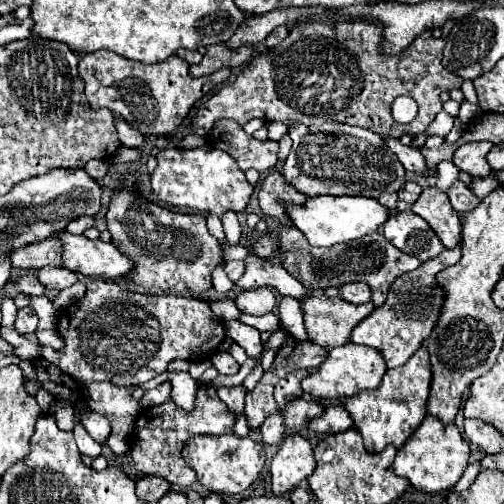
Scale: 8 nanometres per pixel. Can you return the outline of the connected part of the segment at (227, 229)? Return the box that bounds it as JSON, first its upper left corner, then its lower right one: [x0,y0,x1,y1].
[221,211,241,245]

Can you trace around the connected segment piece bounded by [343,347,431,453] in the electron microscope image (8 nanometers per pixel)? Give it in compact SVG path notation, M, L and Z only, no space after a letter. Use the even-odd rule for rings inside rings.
M419 347L403 367L387 369L377 389L361 391L343 401L343 407L349 411L353 427L361 433L365 449L369 453L383 451L387 445L395 445L399 449L413 435L413 431L427 415L425 403L429 397L429 385L431 385L429 353L425 347Z

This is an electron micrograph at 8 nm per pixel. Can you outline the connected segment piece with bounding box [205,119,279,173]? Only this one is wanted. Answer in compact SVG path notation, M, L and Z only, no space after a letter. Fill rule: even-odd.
M223 119L219 121L205 141L217 149L227 151L233 155L237 165L247 171L247 169L257 169L259 173L271 171L277 163L277 151L279 143L275 141L257 141L251 135L247 135L239 123Z

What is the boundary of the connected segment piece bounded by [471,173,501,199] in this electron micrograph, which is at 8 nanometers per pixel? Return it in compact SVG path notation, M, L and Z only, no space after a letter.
M491 173L489 177L483 177L483 179L473 179L473 183L471 183L471 191L481 199L487 197L497 187L501 187L501 181L495 177L495 173Z

